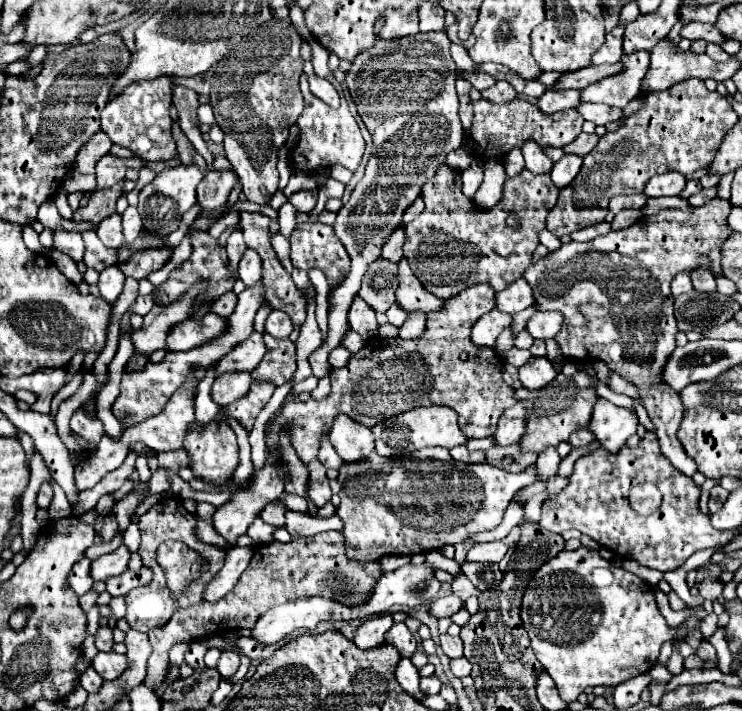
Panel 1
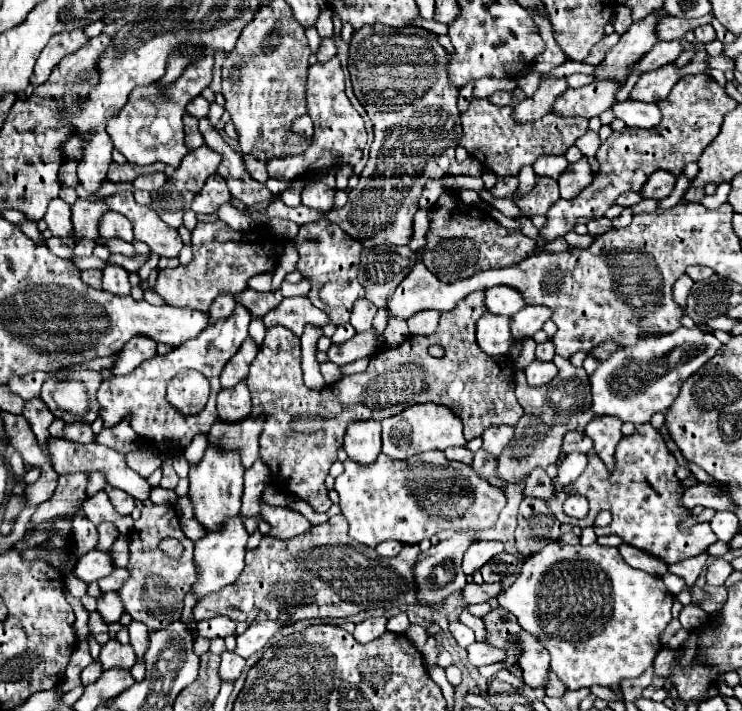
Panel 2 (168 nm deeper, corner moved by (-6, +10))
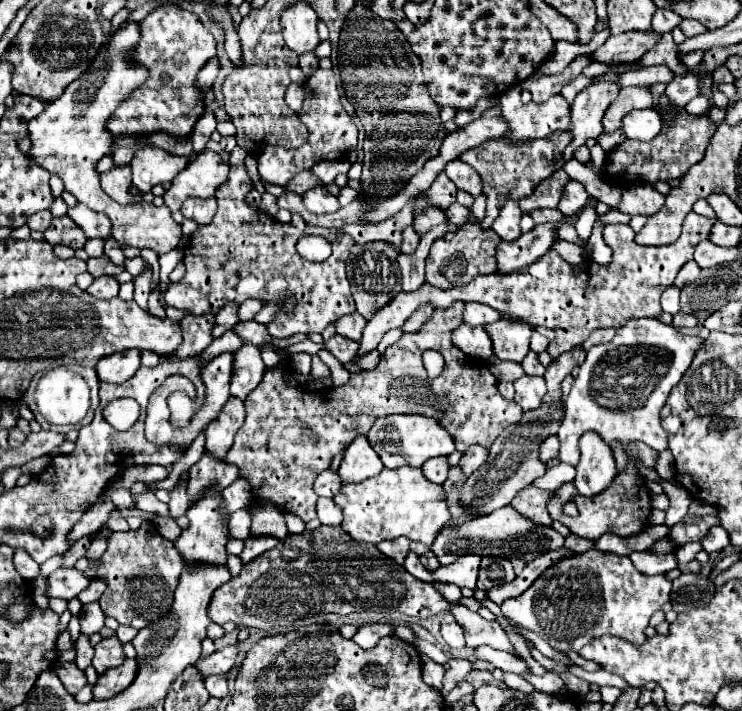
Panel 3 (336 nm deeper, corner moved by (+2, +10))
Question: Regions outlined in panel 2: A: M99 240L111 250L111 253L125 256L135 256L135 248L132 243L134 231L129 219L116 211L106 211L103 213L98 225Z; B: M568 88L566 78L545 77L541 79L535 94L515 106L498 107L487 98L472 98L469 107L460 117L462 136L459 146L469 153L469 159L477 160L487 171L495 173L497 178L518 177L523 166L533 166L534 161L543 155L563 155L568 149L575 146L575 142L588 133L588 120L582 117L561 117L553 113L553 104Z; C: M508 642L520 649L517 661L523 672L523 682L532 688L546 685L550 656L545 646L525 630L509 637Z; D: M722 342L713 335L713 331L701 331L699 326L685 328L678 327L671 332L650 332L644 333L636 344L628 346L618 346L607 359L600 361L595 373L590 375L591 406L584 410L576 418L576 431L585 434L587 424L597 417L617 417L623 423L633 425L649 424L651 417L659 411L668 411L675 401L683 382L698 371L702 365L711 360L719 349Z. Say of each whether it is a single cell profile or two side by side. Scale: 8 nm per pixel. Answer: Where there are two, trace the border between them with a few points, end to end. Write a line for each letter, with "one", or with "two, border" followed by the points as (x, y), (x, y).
A: two, border (100, 238), (115, 237), (131, 243)
B: two, border (512, 107), (511, 117), (516, 121), (537, 120), (548, 112), (552, 112)
C: one
D: one

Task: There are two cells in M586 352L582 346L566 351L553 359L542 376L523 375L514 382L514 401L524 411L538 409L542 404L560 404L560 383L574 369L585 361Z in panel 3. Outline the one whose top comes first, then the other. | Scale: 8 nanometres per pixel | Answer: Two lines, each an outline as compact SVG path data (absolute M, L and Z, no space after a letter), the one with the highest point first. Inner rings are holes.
M578 346L550 362L549 366L546 367L545 374L542 375L547 385L547 393L544 395L542 404L560 404L562 394L560 383L572 372L573 367L582 365L585 358L586 352L582 346Z
M523 375L514 382L514 401L524 411L538 409L542 405L544 395L547 393L547 385L544 377Z

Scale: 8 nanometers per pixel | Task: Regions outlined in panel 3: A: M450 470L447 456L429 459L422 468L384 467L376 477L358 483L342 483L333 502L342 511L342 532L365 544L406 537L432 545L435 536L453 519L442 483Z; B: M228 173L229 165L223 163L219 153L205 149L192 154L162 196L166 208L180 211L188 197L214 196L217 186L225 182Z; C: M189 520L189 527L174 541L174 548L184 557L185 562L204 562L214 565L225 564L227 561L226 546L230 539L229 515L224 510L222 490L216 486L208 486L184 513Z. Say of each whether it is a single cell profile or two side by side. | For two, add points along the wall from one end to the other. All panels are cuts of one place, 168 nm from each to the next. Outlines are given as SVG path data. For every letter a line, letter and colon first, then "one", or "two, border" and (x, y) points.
A: two, border (422, 468), (421, 471), (427, 478), (441, 484)
B: one
C: one

